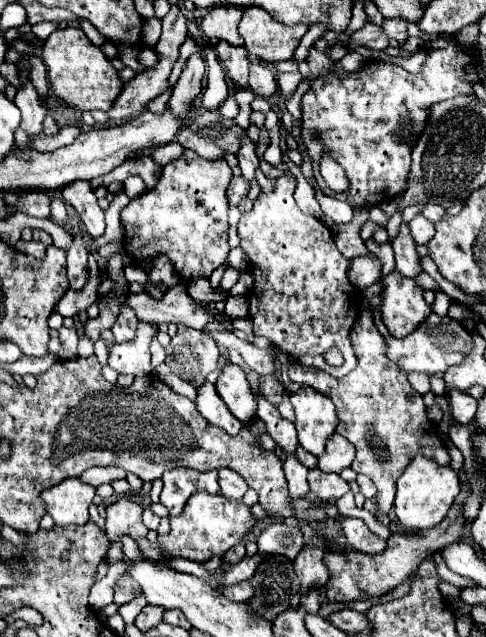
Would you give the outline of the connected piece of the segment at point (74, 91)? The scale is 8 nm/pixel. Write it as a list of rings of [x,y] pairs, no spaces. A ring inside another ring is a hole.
[[[75,26],[55,30],[43,42],[41,58],[47,66],[47,80],[51,84],[53,94],[65,100],[73,108],[107,112],[123,88],[123,82],[119,80],[117,70],[105,58],[101,48],[91,44],[91,40],[83,34],[83,30]]]

